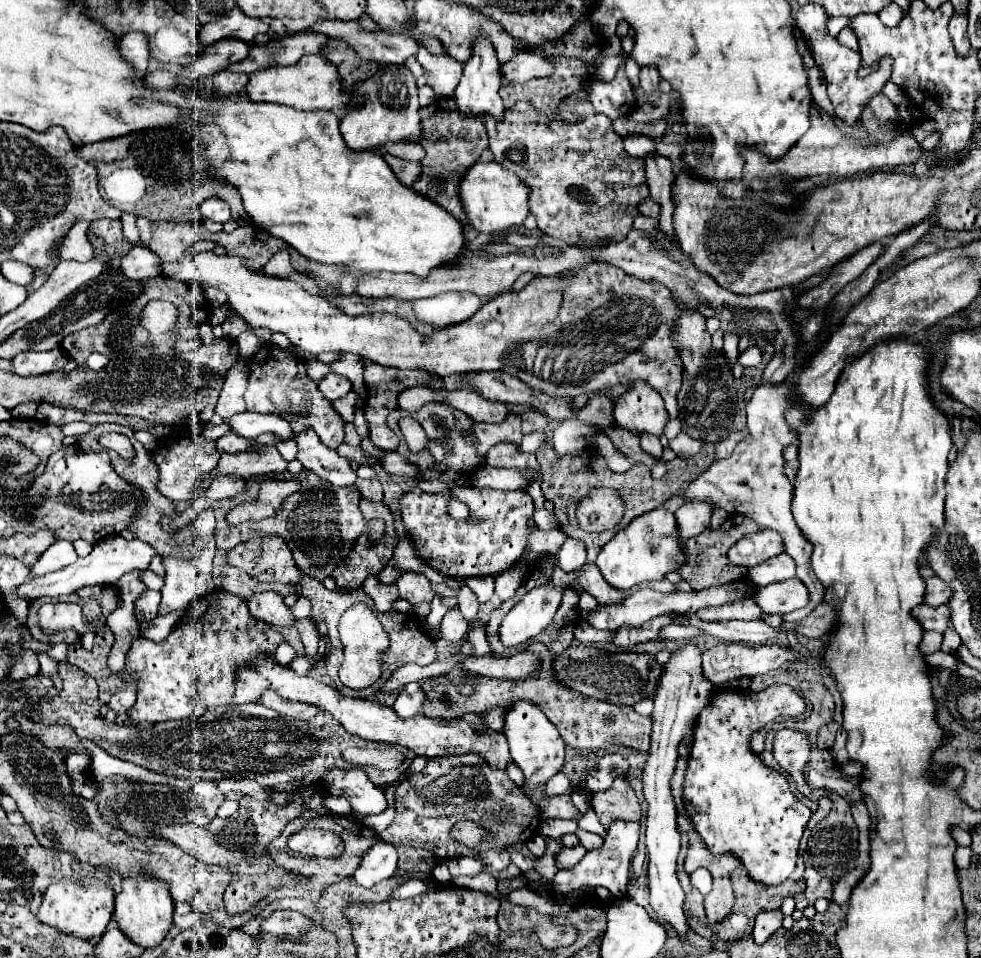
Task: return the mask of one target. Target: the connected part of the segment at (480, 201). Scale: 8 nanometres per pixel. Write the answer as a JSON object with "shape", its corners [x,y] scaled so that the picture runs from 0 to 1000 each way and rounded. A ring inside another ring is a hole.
{"shape":[[[489,167],[481,171],[471,184],[467,196],[477,232],[485,242],[506,242],[534,234],[534,228],[538,223],[538,194],[534,194],[524,180],[512,175],[508,169]]]}

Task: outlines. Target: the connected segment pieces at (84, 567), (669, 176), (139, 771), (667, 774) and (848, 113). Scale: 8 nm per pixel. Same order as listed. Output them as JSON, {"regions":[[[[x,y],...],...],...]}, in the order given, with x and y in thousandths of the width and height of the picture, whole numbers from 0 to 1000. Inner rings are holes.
{"regions":[[[[124,559],[116,562],[106,562],[106,566],[100,566],[94,576],[88,582],[80,582],[75,589],[65,591],[61,595],[43,599],[43,601],[29,601],[16,616],[14,620],[24,624],[24,626],[39,626],[45,622],[63,622],[63,620],[75,620],[86,612],[112,612],[120,608],[120,603],[133,595],[149,595],[155,580],[159,574],[151,570],[151,566],[143,564],[126,564]]],[[[671,159],[661,161],[656,167],[659,167],[659,190],[661,190],[661,196],[663,196],[663,205],[669,211],[673,211],[673,215],[675,215],[673,240],[679,242],[683,248],[687,248],[687,238],[685,238],[687,173],[685,173],[683,165],[679,165]]],[[[83,771],[85,778],[94,785],[94,795],[92,795],[92,806],[94,810],[100,814],[100,818],[104,818],[110,810],[114,808],[139,808],[139,812],[145,812],[147,816],[161,816],[161,818],[171,818],[173,812],[153,806],[149,802],[143,802],[139,797],[130,797],[126,793],[120,793],[116,789],[110,789],[108,783],[102,783],[100,777],[96,777],[93,772]]],[[[701,670],[691,676],[681,693],[675,695],[675,704],[667,724],[667,741],[665,741],[665,772],[661,783],[661,793],[654,804],[654,825],[661,839],[659,850],[659,887],[661,887],[661,927],[663,927],[663,946],[677,960],[683,962],[691,975],[697,979],[701,973],[701,962],[697,958],[697,929],[689,914],[689,896],[693,889],[693,868],[691,868],[691,848],[687,839],[687,831],[683,827],[683,814],[689,804],[691,793],[691,777],[705,764],[709,745],[722,735],[728,716],[720,712],[714,699],[716,678]]],[[[822,4],[813,10],[811,15],[811,25],[813,29],[818,31],[820,35],[820,42],[832,63],[832,69],[840,75],[842,79],[842,86],[844,86],[844,102],[848,104],[848,111],[850,111],[850,119],[860,123],[864,129],[871,129],[875,123],[877,123],[877,117],[879,117],[879,111],[883,111],[883,106],[895,98],[899,94],[899,90],[903,88],[903,84],[907,81],[907,73],[909,73],[909,63],[907,61],[897,62],[897,71],[893,75],[889,75],[887,79],[883,81],[875,81],[873,73],[877,71],[877,56],[862,50],[862,48],[856,48],[852,44],[852,40],[844,38],[842,33],[842,15],[840,10],[836,10],[836,6],[828,6],[828,4]]]]}

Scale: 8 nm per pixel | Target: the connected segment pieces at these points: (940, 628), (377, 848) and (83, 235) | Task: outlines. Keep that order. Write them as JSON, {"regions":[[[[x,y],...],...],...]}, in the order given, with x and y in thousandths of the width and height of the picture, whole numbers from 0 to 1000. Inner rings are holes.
{"regions":[[[[940,630],[932,637],[934,645],[938,651],[942,651],[942,658],[954,658],[954,660],[964,660],[968,651],[968,635],[964,630],[952,635],[946,630]]],[[[396,879],[381,882],[369,896],[367,904],[361,911],[365,923],[378,927],[384,922],[398,916],[406,902],[404,883]]],[[[82,230],[73,236],[73,240],[69,242],[69,246],[65,248],[65,253],[59,261],[61,271],[86,273],[86,271],[94,269],[94,255],[90,253],[92,236],[94,236],[94,232],[90,232],[90,230]]]]}

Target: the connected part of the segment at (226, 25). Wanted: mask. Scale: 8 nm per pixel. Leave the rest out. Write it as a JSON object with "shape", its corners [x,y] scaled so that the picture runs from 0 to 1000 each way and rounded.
{"shape":[[[236,8],[232,15],[212,23],[204,31],[202,46],[212,50],[224,40],[245,40],[251,44],[257,44],[261,35],[273,33],[273,25],[261,19],[253,19],[245,8]]]}

